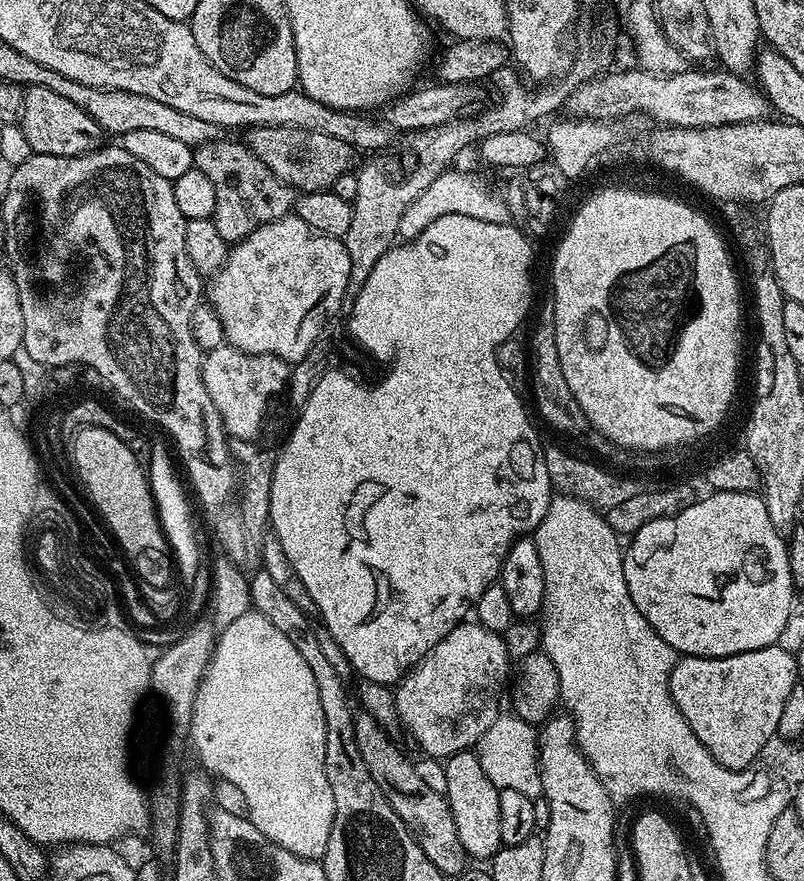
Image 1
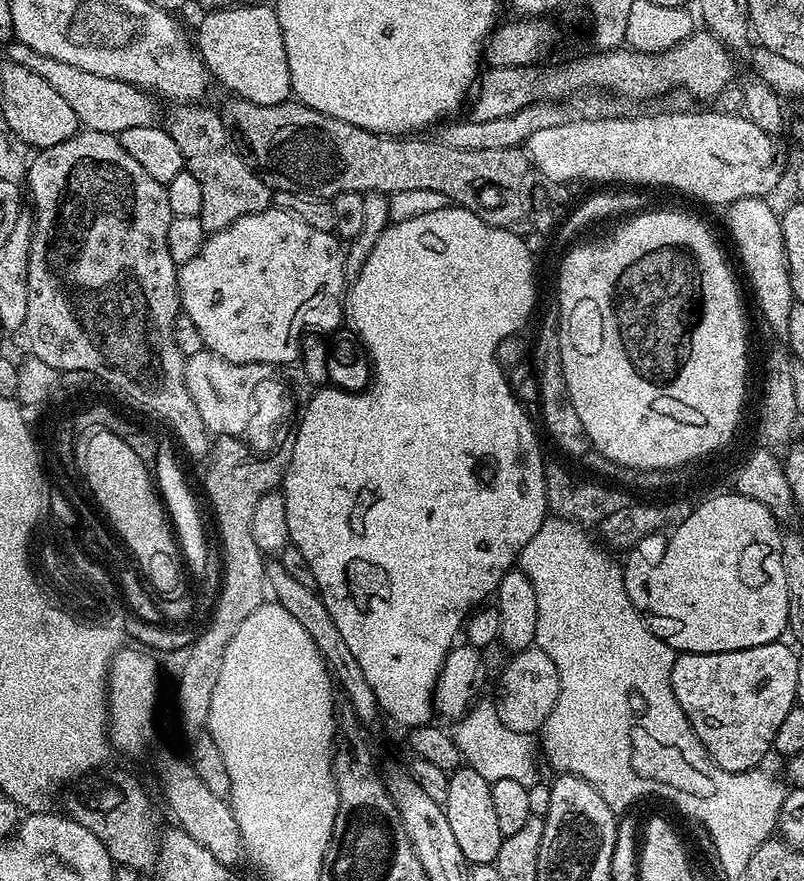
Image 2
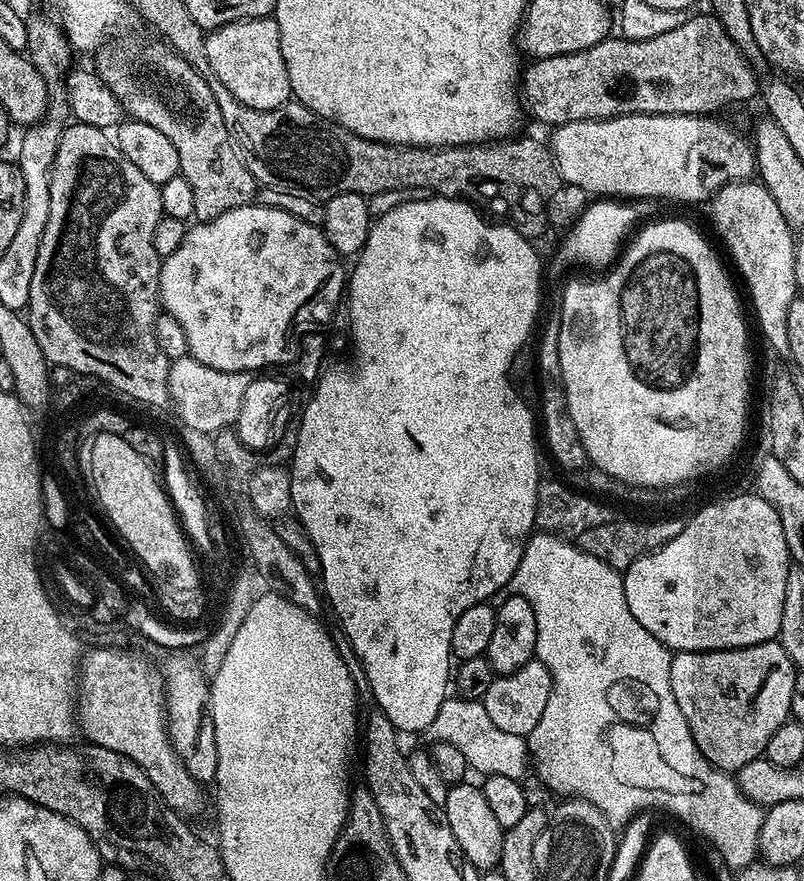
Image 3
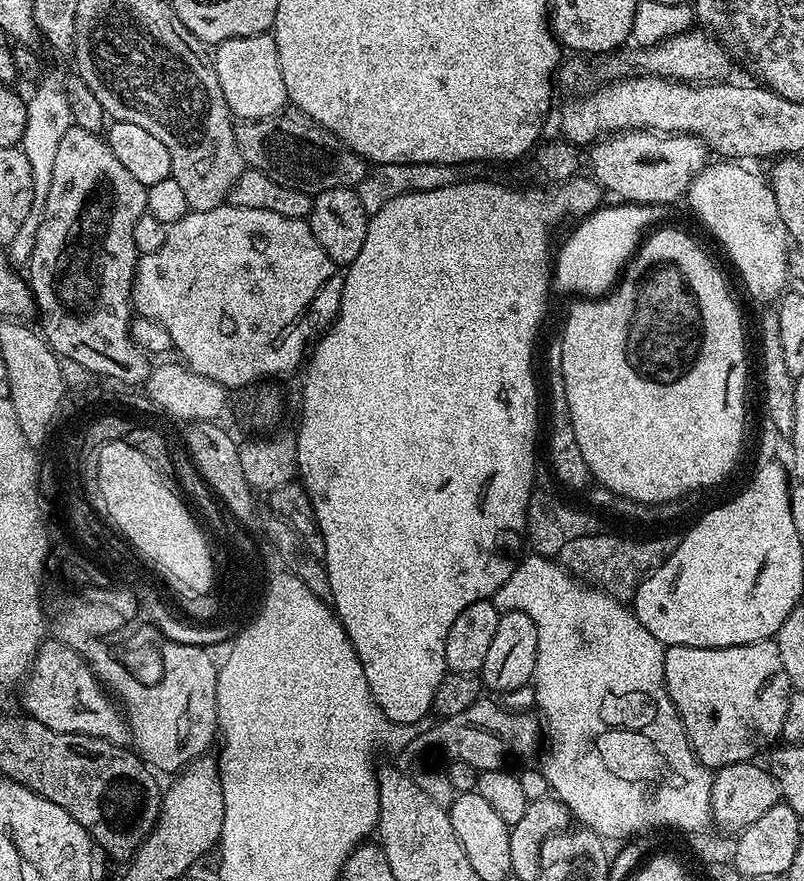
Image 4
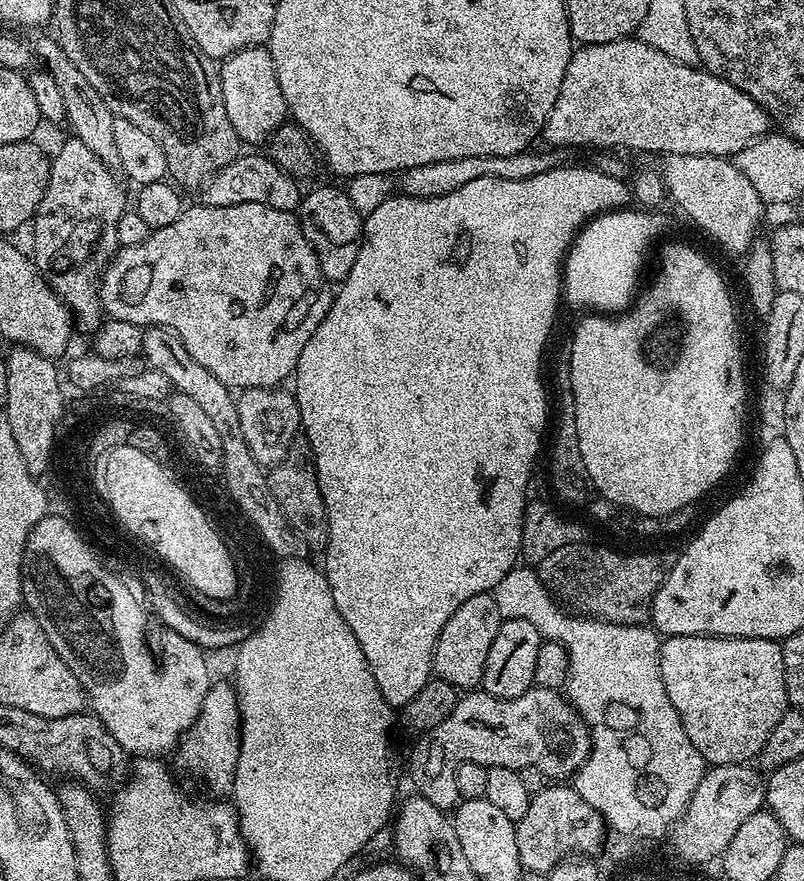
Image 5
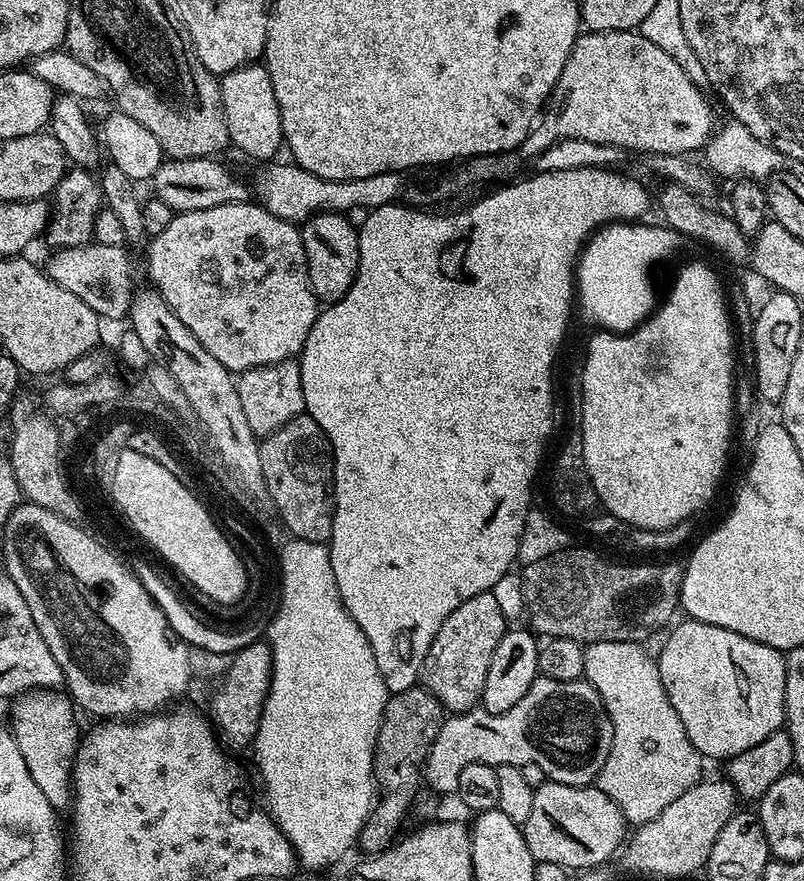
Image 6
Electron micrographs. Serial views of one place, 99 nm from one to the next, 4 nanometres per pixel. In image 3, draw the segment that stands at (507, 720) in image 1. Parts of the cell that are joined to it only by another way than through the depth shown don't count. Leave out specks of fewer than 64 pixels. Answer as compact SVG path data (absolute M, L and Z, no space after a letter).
M449 696L439 707L434 722L422 734L428 744L451 742L462 751L469 767L479 775L502 774L503 777L521 779L528 770L530 753L527 739L523 736L506 734L498 729L488 717L483 701L465 700L460 696Z

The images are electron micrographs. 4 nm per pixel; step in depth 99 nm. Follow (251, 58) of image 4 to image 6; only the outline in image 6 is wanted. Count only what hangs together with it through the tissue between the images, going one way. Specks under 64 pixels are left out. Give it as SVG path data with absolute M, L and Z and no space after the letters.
M260 62L247 64L244 68L227 72L219 77L219 81L231 147L236 147L242 155L252 160L268 162L279 157L276 155L280 148L282 152L284 144L282 114L278 110L278 98L274 98L274 82L270 82L267 68Z

